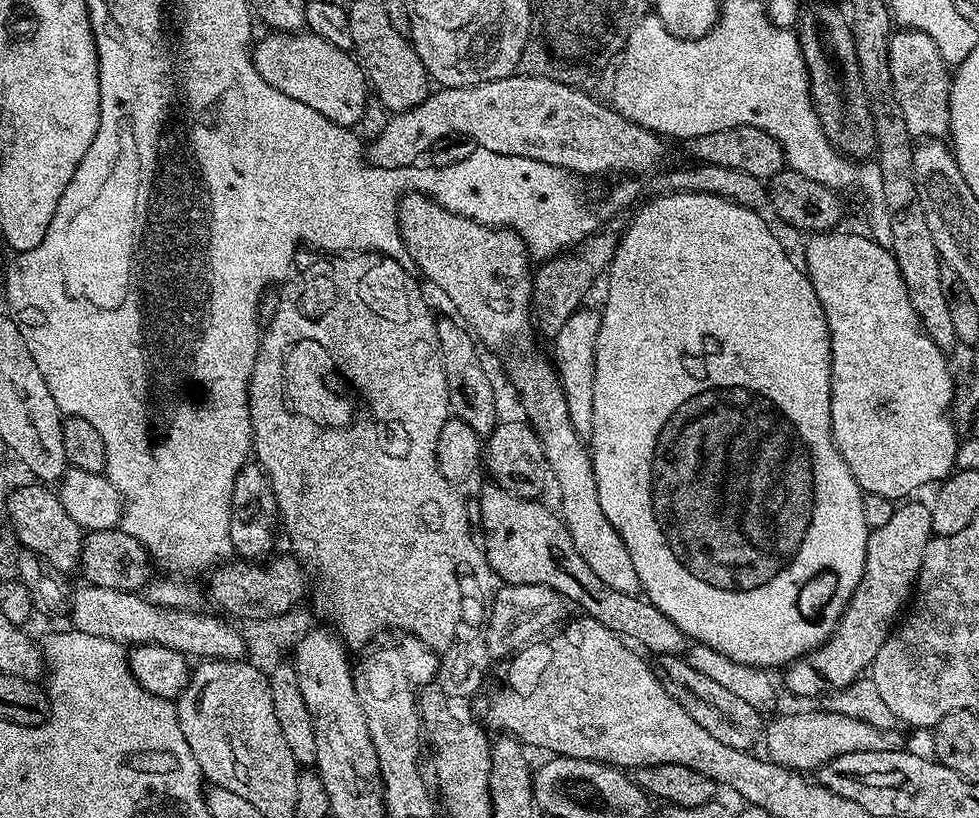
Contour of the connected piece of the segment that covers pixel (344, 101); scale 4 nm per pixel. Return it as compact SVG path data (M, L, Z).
M272 30L255 41L252 48L252 61L256 69L274 90L282 90L290 98L310 106L310 110L318 110L330 122L338 120L356 120L362 118L366 106L364 100L364 85L361 84L360 72L356 71L348 57L340 51L329 47L326 38L316 36L313 32L282 32Z

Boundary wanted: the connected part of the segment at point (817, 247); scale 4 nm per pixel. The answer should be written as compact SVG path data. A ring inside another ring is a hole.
M827 230L809 235L808 245L804 248L803 267L813 284L814 292L825 311L826 322L829 324L830 350L832 351L832 401L830 402L830 418L832 419L833 441L836 443L846 466L850 468L860 489L879 490L893 502L901 499L899 488L908 488L913 484L916 488L924 488L927 484L947 480L956 468L956 450L958 447L958 433L956 425L952 423L952 385L954 372L948 369L948 360L944 357L945 349L935 344L931 337L924 332L920 324L920 315L912 305L906 282L898 270L898 262L892 253L886 249L880 240L871 240L868 236L859 236L856 232L840 232L841 230ZM904 420L941 420L944 424L907 424Z

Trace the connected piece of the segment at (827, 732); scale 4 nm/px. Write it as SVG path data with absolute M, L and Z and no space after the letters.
M808 710L794 714L784 714L774 719L764 732L767 759L775 764L793 768L796 771L809 771L819 768L826 761L848 753L884 753L901 751L903 738L895 729L880 729L866 721L848 717L831 710L818 712Z

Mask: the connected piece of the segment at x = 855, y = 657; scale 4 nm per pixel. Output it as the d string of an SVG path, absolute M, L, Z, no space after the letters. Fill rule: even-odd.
M903 504L894 508L886 522L869 531L864 573L832 636L815 651L798 659L798 678L808 678L808 688L816 688L824 694L828 688L841 690L850 687L871 669L878 650L896 628L891 616L907 596L907 588L920 562L920 553L933 537L929 505Z

